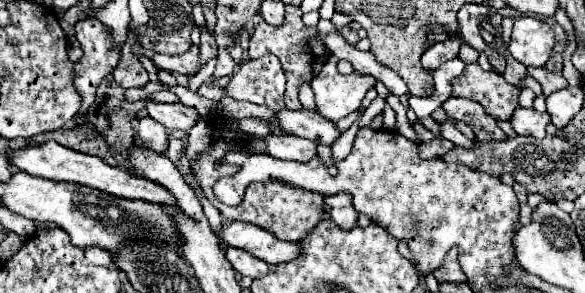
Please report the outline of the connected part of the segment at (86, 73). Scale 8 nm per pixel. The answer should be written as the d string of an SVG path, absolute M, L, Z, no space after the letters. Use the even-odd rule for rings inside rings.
M86 18L78 22L76 38L84 50L82 60L74 64L74 88L78 88L82 96L82 108L78 110L78 116L72 120L78 126L86 120L86 112L94 102L98 84L106 74L110 74L116 68L120 54L118 50L110 48L110 36L96 18Z

